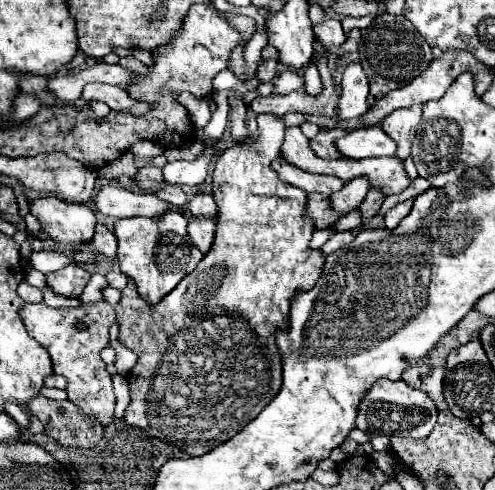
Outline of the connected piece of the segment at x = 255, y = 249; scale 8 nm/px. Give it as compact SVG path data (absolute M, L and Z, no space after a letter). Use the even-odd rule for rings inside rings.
M263 113L257 115L257 125L257 135L249 141L233 143L215 163L213 197L219 207L215 221L217 231L209 253L195 271L185 275L157 305L145 303L135 283L129 279L115 307L119 343L139 355L137 365L127 375L131 403L125 411L125 421L145 429L153 437L173 439L169 443L191 457L203 455L231 439L277 395L281 387L281 355L275 343L275 331L289 323L295 293L311 289L325 265L321 249L309 247L315 223L307 217L307 193L283 183L271 167L271 163L281 157L285 121L279 115Z

